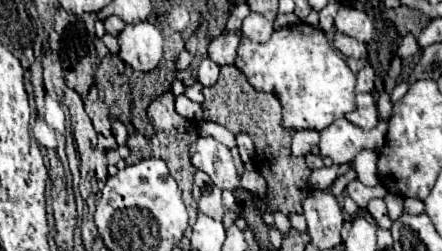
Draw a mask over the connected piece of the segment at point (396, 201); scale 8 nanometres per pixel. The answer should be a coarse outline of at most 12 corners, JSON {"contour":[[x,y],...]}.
{"contour":[[388,194],[390,220],[396,220],[404,210],[404,200],[396,194]]}

